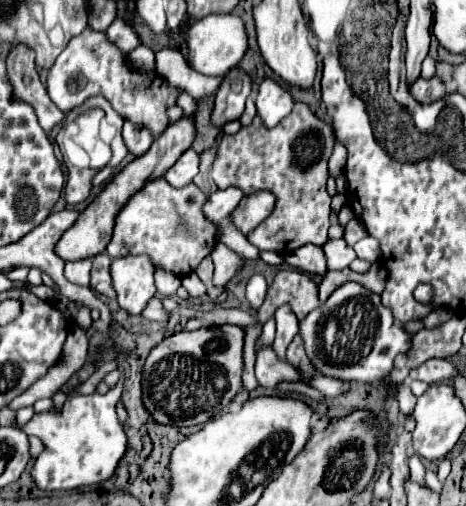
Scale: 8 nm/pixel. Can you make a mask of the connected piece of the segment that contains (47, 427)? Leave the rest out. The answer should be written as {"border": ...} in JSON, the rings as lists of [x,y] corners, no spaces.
{"border":[[[122,384],[114,386],[108,394],[90,394],[90,396],[70,396],[62,406],[62,412],[56,414],[44,412],[36,414],[22,432],[42,438],[44,452],[38,456],[32,478],[42,490],[72,490],[80,486],[92,486],[108,480],[118,460],[126,452],[126,434],[116,416],[116,400],[120,400]]]}

